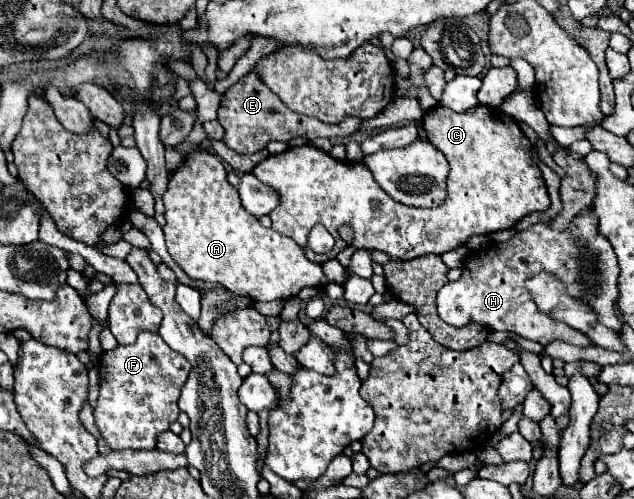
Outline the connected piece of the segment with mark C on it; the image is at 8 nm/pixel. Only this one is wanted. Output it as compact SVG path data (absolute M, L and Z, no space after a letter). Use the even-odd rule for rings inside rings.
M476 105L466 113L456 113L446 107L434 107L426 111L422 125L428 133L430 143L436 149L440 149L450 163L448 197L444 205L436 209L418 209L418 207L406 207L402 203L396 203L388 193L384 193L376 185L370 169L362 161L338 161L312 145L302 145L302 147L290 147L284 153L266 157L252 171L260 181L264 181L266 185L274 187L280 193L280 207L274 213L270 213L272 229L294 239L306 251L306 257L320 265L328 259L334 259L342 249L346 249L346 243L338 235L338 227L344 223L350 223L354 229L354 241L352 241L354 249L370 249L370 251L376 249L376 251L388 253L394 259L414 259L414 257L428 255L428 253L442 255L446 251L452 251L464 245L466 239L472 235L488 235L488 233L496 233L502 229L510 229L522 217L536 213L536 211L544 213L550 207L550 197L548 197L548 189L546 189L542 171L530 159L532 145L522 133L522 129L518 127L518 121L506 115L502 109ZM316 223L324 225L326 231L336 239L336 245L330 253L318 255L306 249L308 233Z

